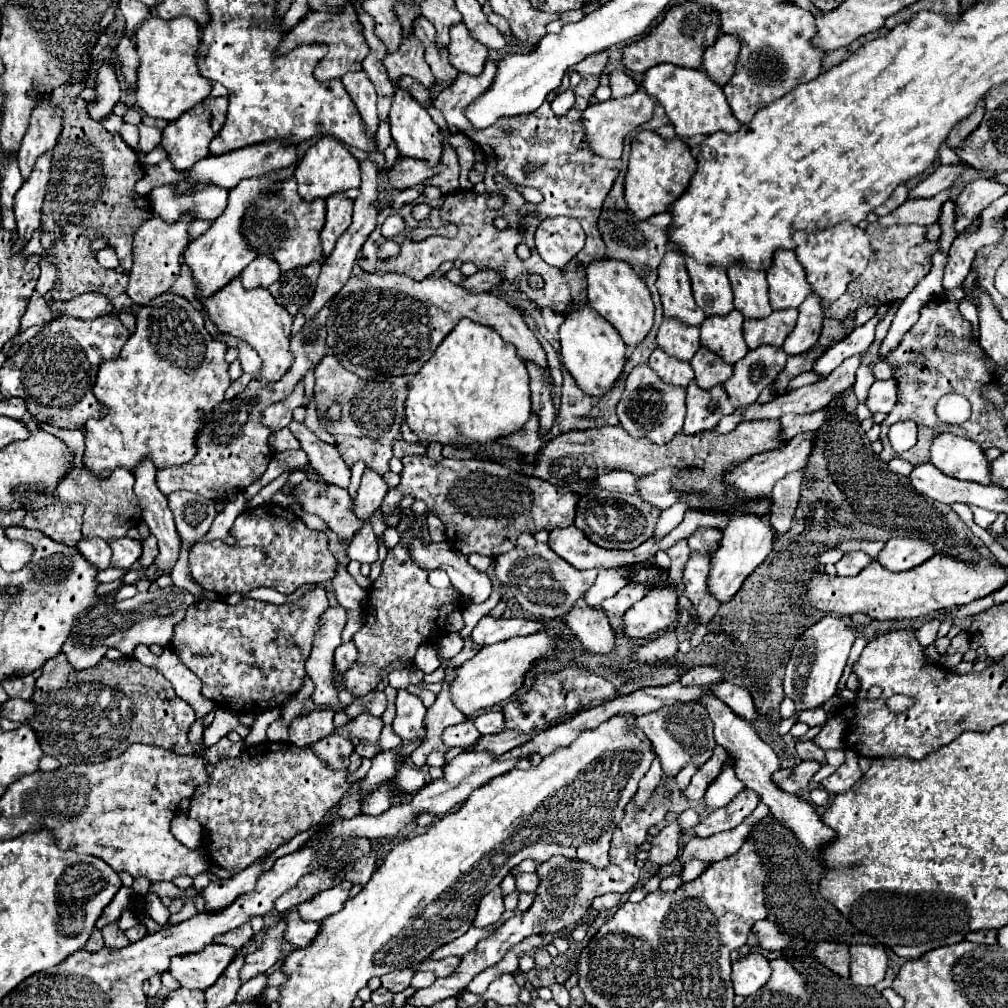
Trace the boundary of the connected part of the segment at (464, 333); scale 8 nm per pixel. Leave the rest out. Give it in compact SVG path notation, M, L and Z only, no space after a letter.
M470 318L460 320L454 330L442 340L434 356L414 376L406 398L406 420L410 430L418 434L418 440L440 444L470 444L492 442L520 430L530 418L530 378L516 348L500 338L500 334Z

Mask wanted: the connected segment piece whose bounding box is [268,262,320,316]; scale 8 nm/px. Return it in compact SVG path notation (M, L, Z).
M310 262L304 268L290 270L288 274L280 274L280 278L268 286L274 300L284 306L292 316L308 304L316 290L316 280L320 274L320 262Z

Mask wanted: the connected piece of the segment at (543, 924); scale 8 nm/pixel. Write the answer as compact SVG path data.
M658 788L652 794L650 804L644 810L638 810L632 804L626 806L626 816L614 830L614 838L612 838L612 846L610 846L610 860L612 860L610 868L596 870L594 866L590 866L586 862L568 860L568 858L560 858L560 856L550 858L548 862L540 864L538 870L536 870L538 876L540 876L540 886L536 890L534 904L526 912L508 918L496 930L494 936L482 940L472 952L462 956L462 964L460 964L460 970L456 970L456 974L452 974L448 978L438 978L432 986L428 986L424 990L418 990L408 1002L414 1004L414 1006L422 1006L422 1004L432 1006L434 1002L438 1002L442 998L458 996L466 990L466 986L472 982L474 976L478 976L482 970L500 962L512 946L516 946L518 942L522 942L530 934L558 932L558 930L562 930L570 924L580 922L582 916L586 916L590 912L590 902L596 896L602 896L602 894L608 894L608 892L618 892L618 894L630 892L638 884L638 876L640 876L640 870L636 866L636 854L638 854L640 846L646 842L648 828L658 824L660 820L664 820L666 812L670 810L670 802L666 800L668 794L670 794L668 788Z

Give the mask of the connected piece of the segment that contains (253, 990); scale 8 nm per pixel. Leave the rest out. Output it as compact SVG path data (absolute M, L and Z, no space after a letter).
M258 974L256 978L250 978L248 982L242 984L242 988L238 990L238 996L236 1000L238 1002L246 1002L246 1000L252 1000L256 996L260 996L264 992L264 988L268 986L268 974Z

